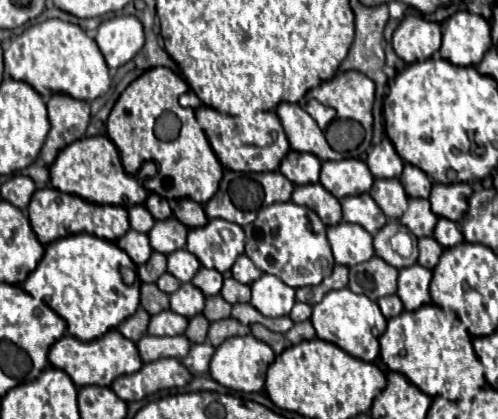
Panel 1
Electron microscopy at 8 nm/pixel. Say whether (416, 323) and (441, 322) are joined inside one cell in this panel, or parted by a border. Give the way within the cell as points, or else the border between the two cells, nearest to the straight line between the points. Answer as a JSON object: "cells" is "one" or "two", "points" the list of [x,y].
{"cells":"one","points":[[437,329]]}

